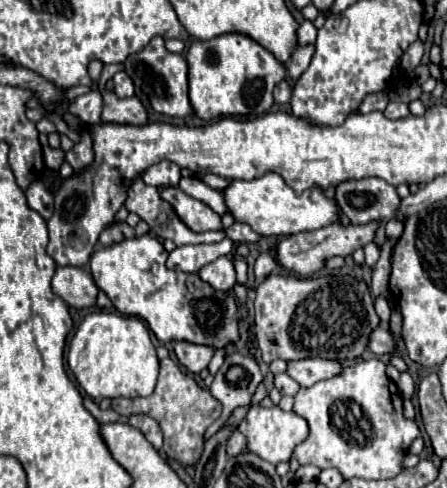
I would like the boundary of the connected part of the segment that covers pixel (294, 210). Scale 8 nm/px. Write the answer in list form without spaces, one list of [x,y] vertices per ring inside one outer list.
[[[263,175],[251,181],[231,181],[223,193],[225,203],[235,221],[251,225],[253,231],[269,237],[289,237],[301,231],[315,231],[331,223],[339,223],[339,205],[325,197],[323,189],[311,187],[297,195],[279,175]]]

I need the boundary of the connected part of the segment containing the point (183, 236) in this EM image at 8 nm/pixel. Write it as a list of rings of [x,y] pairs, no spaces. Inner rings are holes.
[[[141,179],[131,183],[131,191],[127,195],[125,207],[131,213],[137,213],[149,225],[151,235],[155,233],[159,239],[171,239],[175,241],[175,245],[219,243],[225,237],[223,231],[205,231],[205,233],[191,231],[179,219],[175,209],[161,199],[157,187],[145,185]]]

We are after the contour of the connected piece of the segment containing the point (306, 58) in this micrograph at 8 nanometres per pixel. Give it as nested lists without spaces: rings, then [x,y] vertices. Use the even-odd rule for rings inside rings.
[[[313,45],[297,47],[297,49],[293,51],[291,59],[287,61],[287,71],[289,71],[289,77],[291,77],[293,81],[297,81],[297,79],[305,73],[305,69],[309,67],[311,57],[313,57],[313,51],[315,51],[315,47],[313,47]]]

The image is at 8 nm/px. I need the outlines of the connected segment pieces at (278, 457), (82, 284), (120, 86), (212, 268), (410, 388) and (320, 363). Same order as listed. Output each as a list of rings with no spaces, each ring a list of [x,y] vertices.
[[[259,383],[259,389],[253,393],[249,409],[245,419],[239,425],[239,431],[247,437],[249,441],[249,449],[253,453],[257,453],[261,459],[269,461],[269,463],[281,463],[281,461],[289,461],[293,455],[293,449],[307,437],[307,421],[299,415],[295,415],[293,411],[285,413],[278,406],[265,408],[259,405],[259,401],[265,397],[265,385]]]
[[[57,267],[53,275],[53,291],[71,307],[83,309],[97,303],[97,285],[81,267]]]
[[[125,71],[115,73],[113,81],[115,81],[115,95],[133,97],[133,81],[131,81],[131,77]]]
[[[219,257],[199,271],[199,277],[217,291],[231,291],[235,285],[235,269],[227,257]]]
[[[401,373],[401,379],[399,379],[399,389],[403,393],[405,399],[411,399],[413,397],[413,391],[415,391],[415,383],[411,379],[409,373]]]
[[[301,359],[289,361],[287,365],[287,375],[301,387],[311,387],[317,381],[331,379],[341,371],[341,363],[331,363],[329,359]]]

